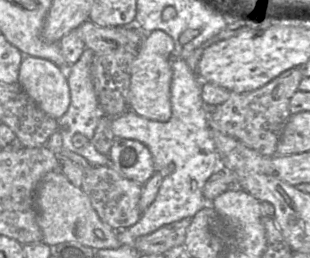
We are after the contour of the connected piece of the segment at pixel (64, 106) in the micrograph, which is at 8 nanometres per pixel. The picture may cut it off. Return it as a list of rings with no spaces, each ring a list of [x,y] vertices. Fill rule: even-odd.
[[[24,56],[18,84],[41,110],[54,119],[62,117],[70,106],[67,70],[49,60]]]

